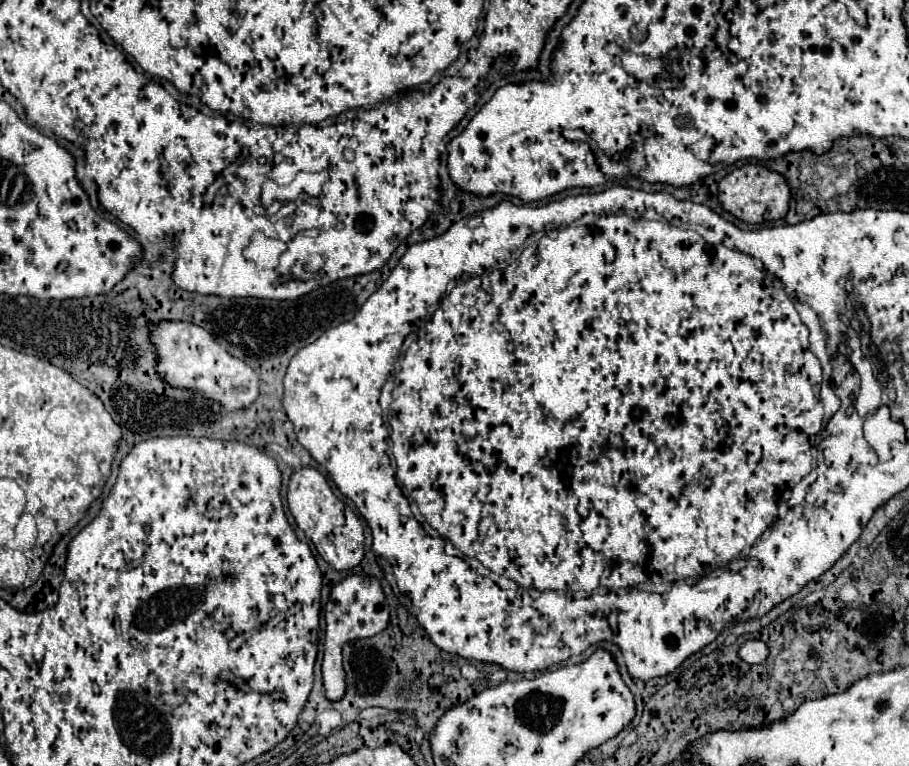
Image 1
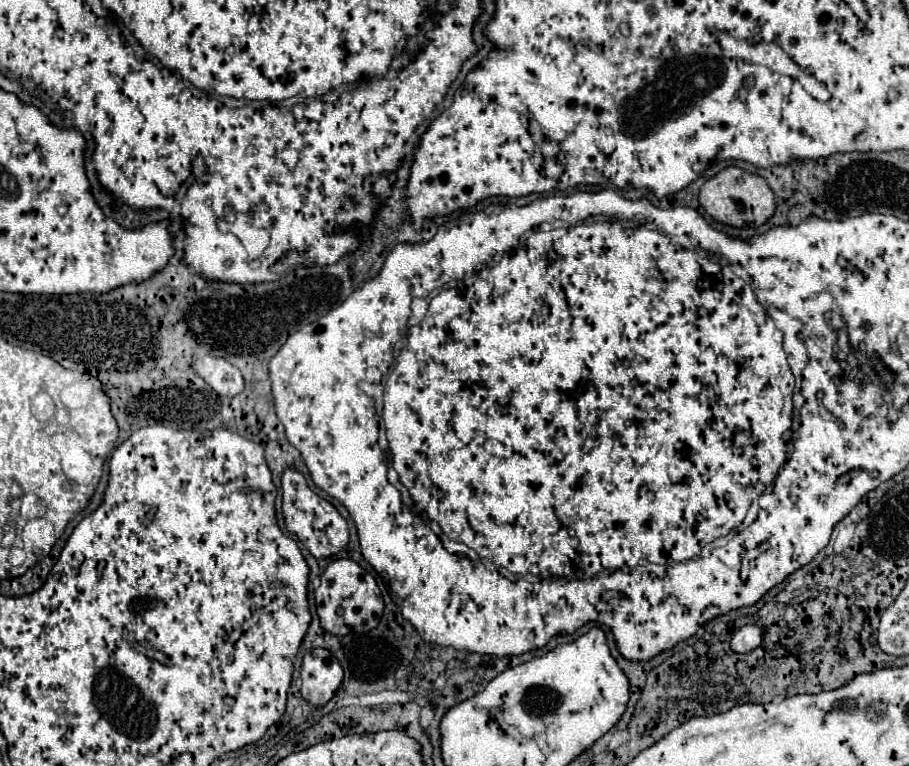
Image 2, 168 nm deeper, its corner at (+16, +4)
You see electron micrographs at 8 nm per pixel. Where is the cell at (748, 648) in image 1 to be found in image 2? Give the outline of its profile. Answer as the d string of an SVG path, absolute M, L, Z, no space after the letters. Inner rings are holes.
M744 625L734 633L730 647L734 653L750 653L760 643L762 643L762 629L756 625Z

